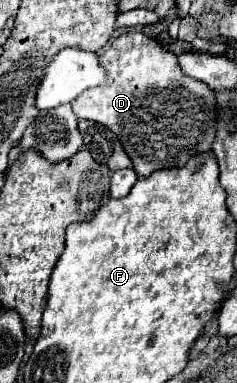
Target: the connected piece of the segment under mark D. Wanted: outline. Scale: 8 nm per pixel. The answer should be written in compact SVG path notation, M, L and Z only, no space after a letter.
M125 32L113 40L99 60L105 64L107 80L97 88L85 90L73 102L73 112L77 118L95 120L113 130L139 176L149 176L151 172L163 168L179 168L193 156L211 152L217 136L217 96L205 82L183 74L173 52L165 50L157 40L145 36L143 32Z

